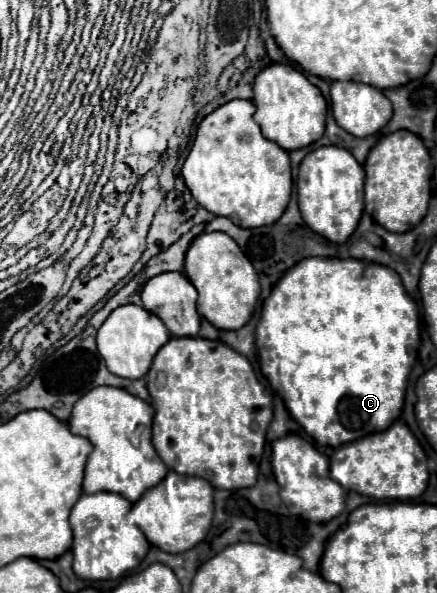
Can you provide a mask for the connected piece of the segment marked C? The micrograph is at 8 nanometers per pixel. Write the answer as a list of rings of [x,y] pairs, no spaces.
[[[304,258],[280,282],[272,288],[270,296],[262,304],[262,318],[256,326],[256,348],[260,356],[260,370],[264,378],[270,382],[272,390],[278,392],[284,398],[284,404],[292,418],[306,430],[308,436],[314,438],[320,446],[344,446],[348,442],[360,440],[368,434],[386,430],[395,420],[399,419],[404,404],[404,392],[406,392],[406,380],[410,374],[410,368],[416,360],[418,346],[420,346],[420,319],[416,302],[408,296],[404,290],[400,278],[396,278],[394,270],[388,270],[386,266],[374,264],[374,262],[360,262],[354,258],[342,260],[342,258]]]

